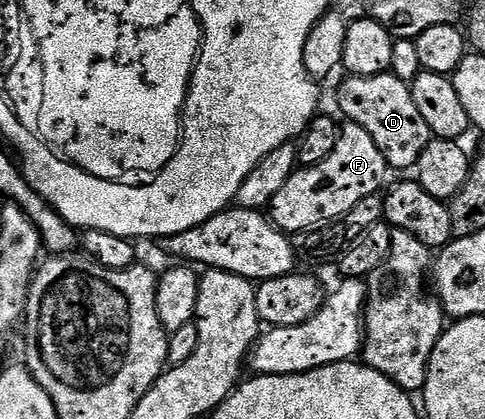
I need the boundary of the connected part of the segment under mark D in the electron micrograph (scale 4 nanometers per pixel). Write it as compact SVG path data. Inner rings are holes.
M391 71L383 72L377 76L348 76L340 84L340 108L344 111L344 120L362 126L370 138L374 138L374 146L382 150L389 169L408 168L415 169L422 150L428 141L433 139L433 134L426 126L422 114L418 114L418 106L414 106L412 89L409 81L400 80L392 75Z

